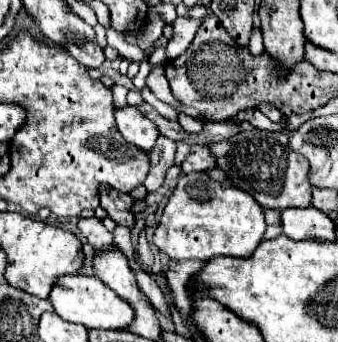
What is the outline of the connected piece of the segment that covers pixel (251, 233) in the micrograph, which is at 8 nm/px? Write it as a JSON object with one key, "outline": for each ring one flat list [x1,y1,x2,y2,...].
{"outline":[[190,172,178,178,162,220,154,232,154,244,172,260,210,260,214,256,248,258,264,238,266,222,260,204,240,188,224,188,204,172]]}

